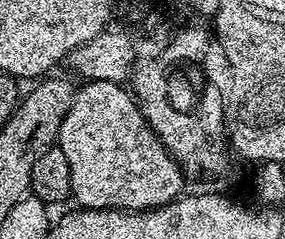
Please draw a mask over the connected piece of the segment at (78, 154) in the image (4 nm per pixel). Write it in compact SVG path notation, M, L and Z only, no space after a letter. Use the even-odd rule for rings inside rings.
M88 81L80 86L75 88L58 136L70 164L72 199L84 209L126 212L151 211L179 199L185 190L185 172L144 120L133 92L114 81Z

